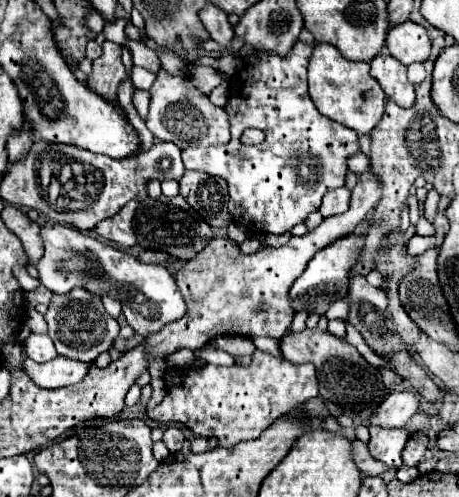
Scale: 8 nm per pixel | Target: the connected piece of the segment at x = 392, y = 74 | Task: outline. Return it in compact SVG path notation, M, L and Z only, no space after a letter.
M380 53L370 63L370 75L380 83L386 97L400 107L412 107L416 101L414 85L406 77L406 67L388 53Z

